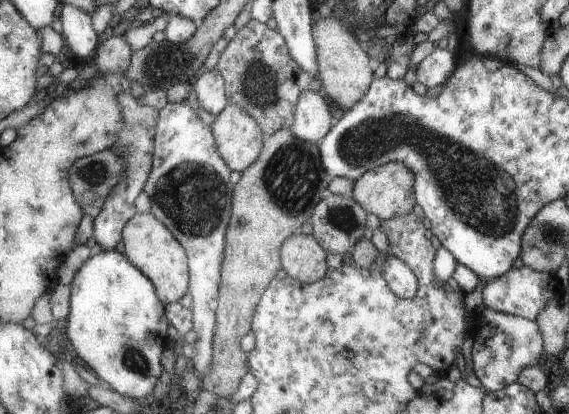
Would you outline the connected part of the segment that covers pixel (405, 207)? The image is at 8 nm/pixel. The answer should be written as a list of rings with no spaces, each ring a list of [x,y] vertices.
[[[398,161],[370,169],[358,177],[353,184],[351,198],[364,208],[367,214],[374,215],[380,221],[405,215],[412,211],[415,200],[415,176]]]

